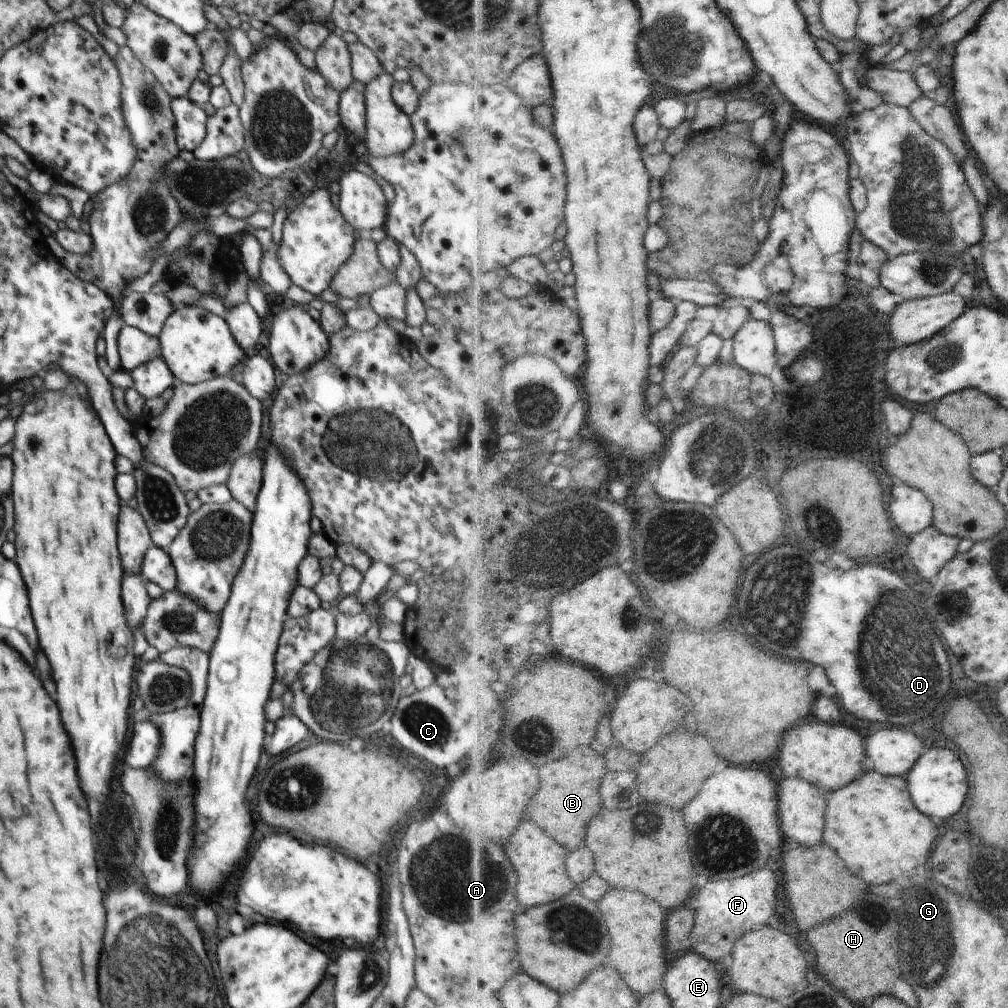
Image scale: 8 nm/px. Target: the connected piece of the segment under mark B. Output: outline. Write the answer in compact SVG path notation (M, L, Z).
M591 745L580 746L572 756L542 766L542 788L528 806L527 818L539 824L570 852L576 852L586 840L590 822L604 808L602 787L610 771L607 758Z

